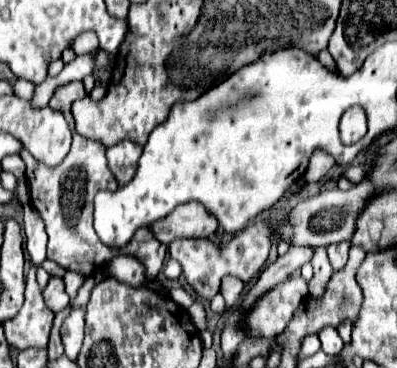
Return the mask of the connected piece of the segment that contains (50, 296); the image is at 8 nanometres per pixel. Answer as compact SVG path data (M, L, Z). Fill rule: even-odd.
M51 278L49 284L47 284L47 288L43 290L43 298L45 298L45 304L53 312L61 312L69 304L69 296L65 292L63 278Z

